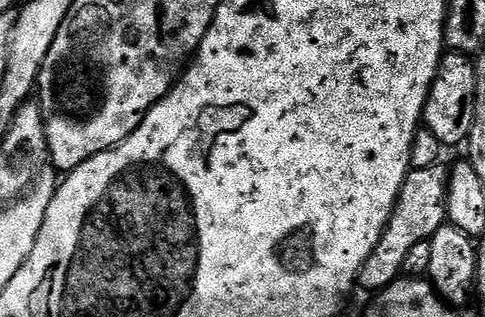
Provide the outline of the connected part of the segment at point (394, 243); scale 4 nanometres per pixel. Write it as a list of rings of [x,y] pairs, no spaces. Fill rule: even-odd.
[[[418,166],[409,169],[382,240],[378,240],[374,252],[370,252],[366,264],[360,269],[359,285],[364,285],[366,289],[372,290],[371,292],[385,290],[391,282],[401,277],[404,274],[406,255],[417,244],[427,242],[434,236],[434,232],[438,232],[438,228],[442,228],[448,222],[449,167]]]

